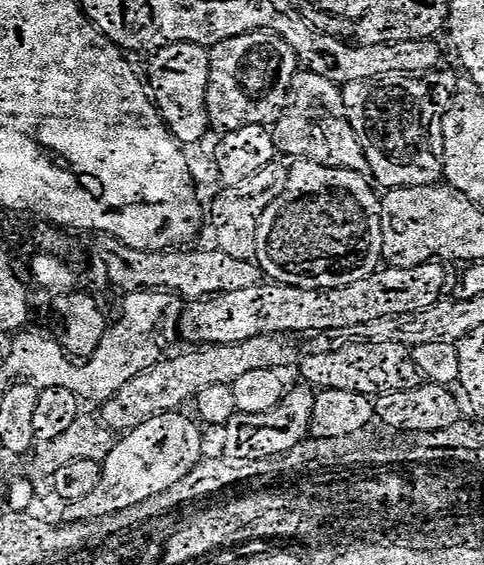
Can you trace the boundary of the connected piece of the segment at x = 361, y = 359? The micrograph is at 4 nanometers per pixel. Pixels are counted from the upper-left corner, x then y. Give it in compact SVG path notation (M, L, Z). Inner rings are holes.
M353 341L347 347L326 351L323 355L310 355L301 360L302 375L311 388L331 391L340 389L344 393L360 393L377 397L388 393L404 393L404 389L416 389L424 382L422 369L411 348L391 343L367 343Z

